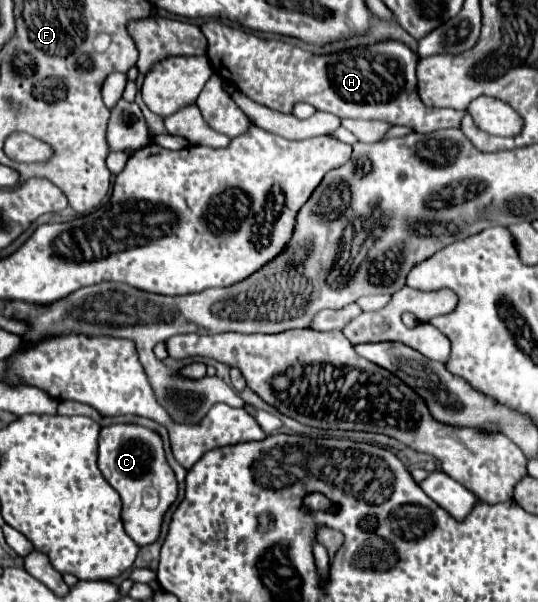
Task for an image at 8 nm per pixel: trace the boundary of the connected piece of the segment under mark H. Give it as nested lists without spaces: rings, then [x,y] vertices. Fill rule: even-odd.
[[[204,21],[210,63],[224,81],[232,83],[252,101],[280,113],[292,113],[296,103],[310,103],[340,119],[380,119],[406,125],[416,133],[460,127],[462,111],[426,107],[416,93],[416,65],[420,57],[402,41],[384,39],[368,47],[354,47],[330,55],[314,55],[276,39],[260,39],[218,21]]]

